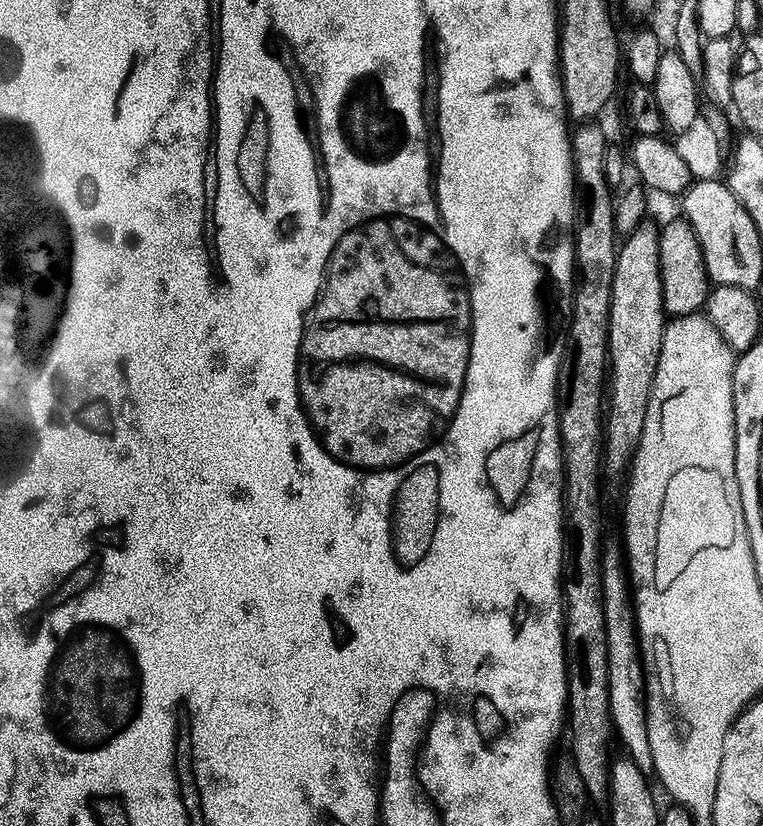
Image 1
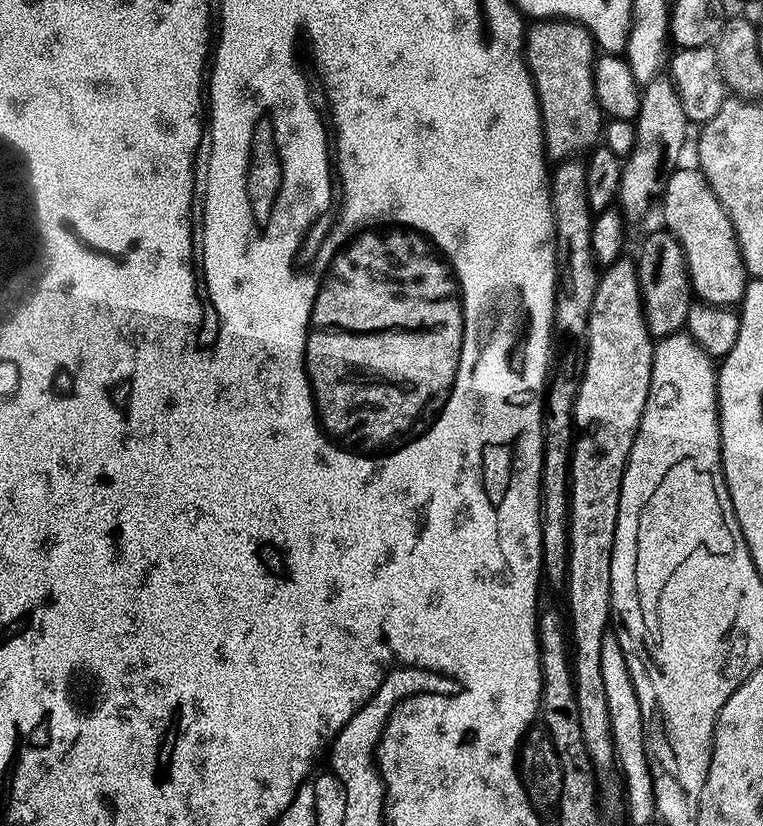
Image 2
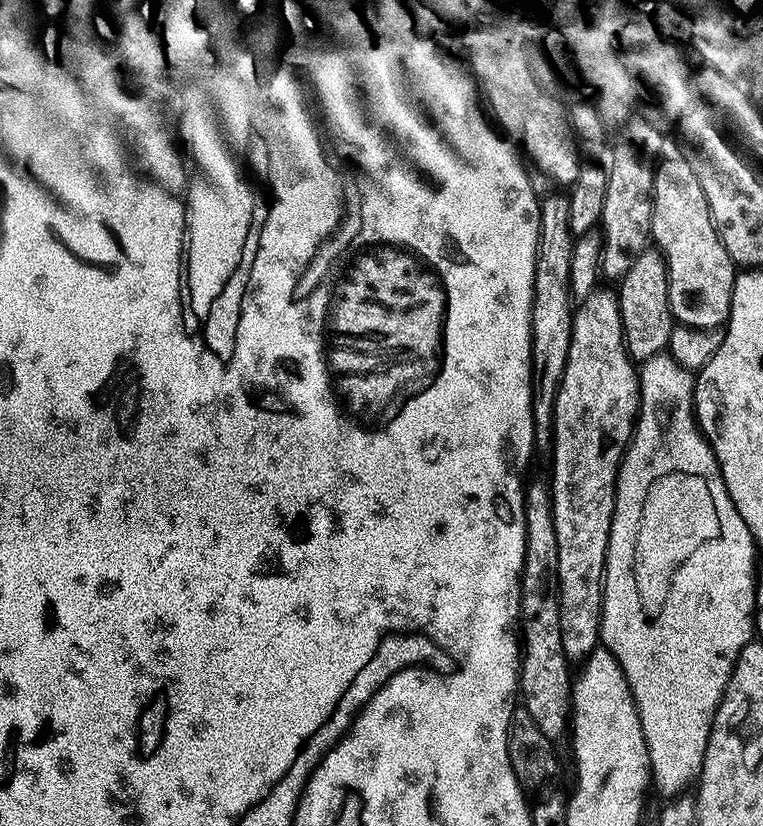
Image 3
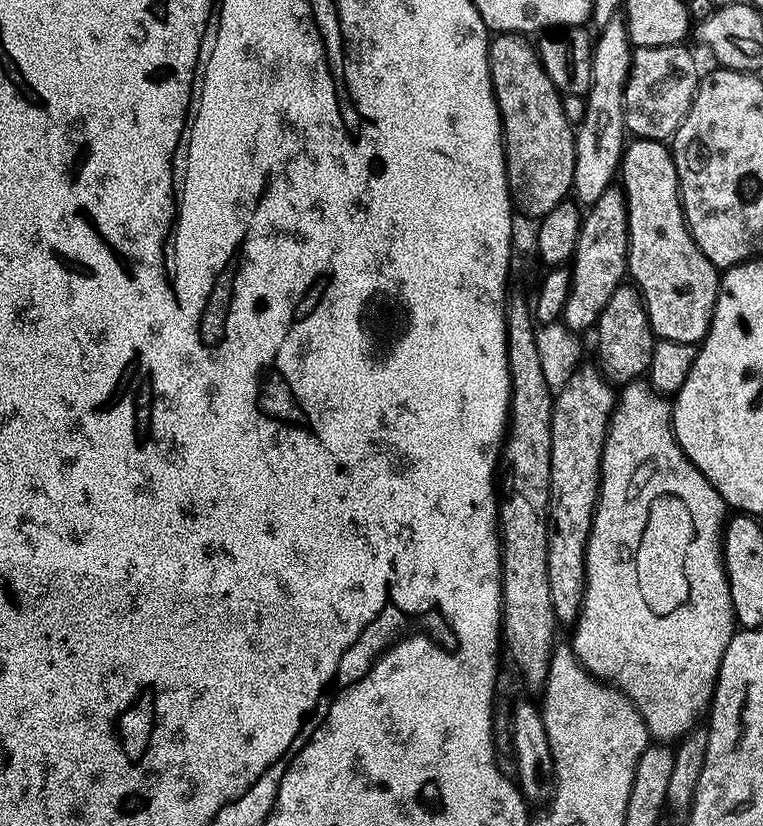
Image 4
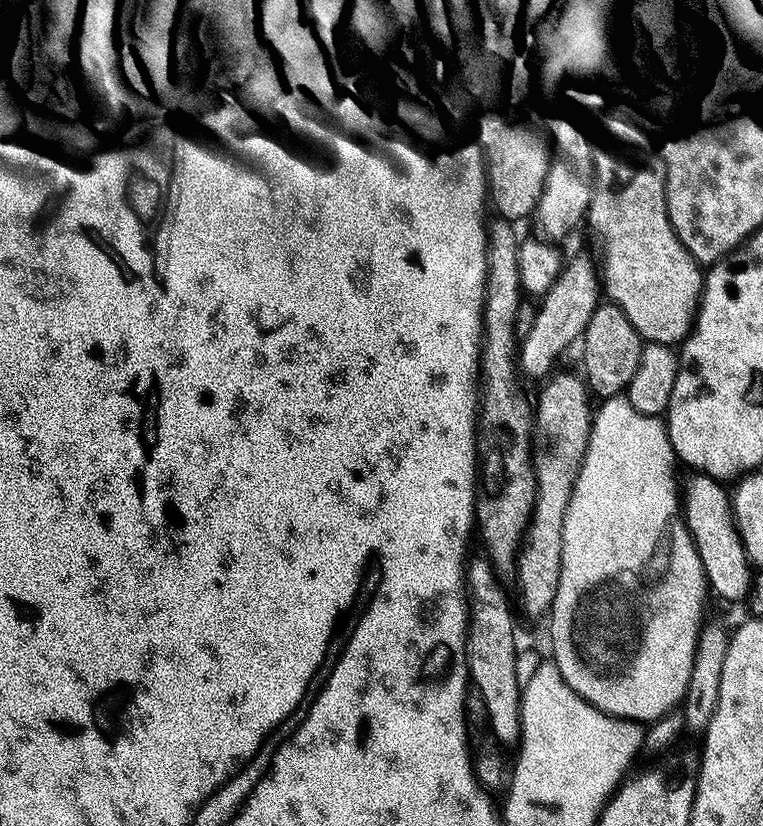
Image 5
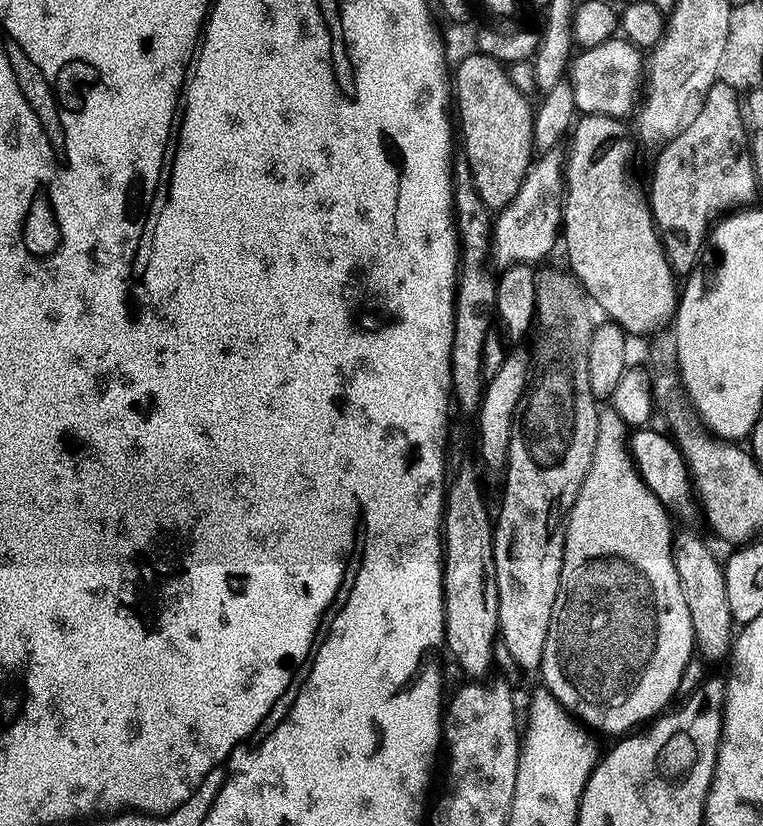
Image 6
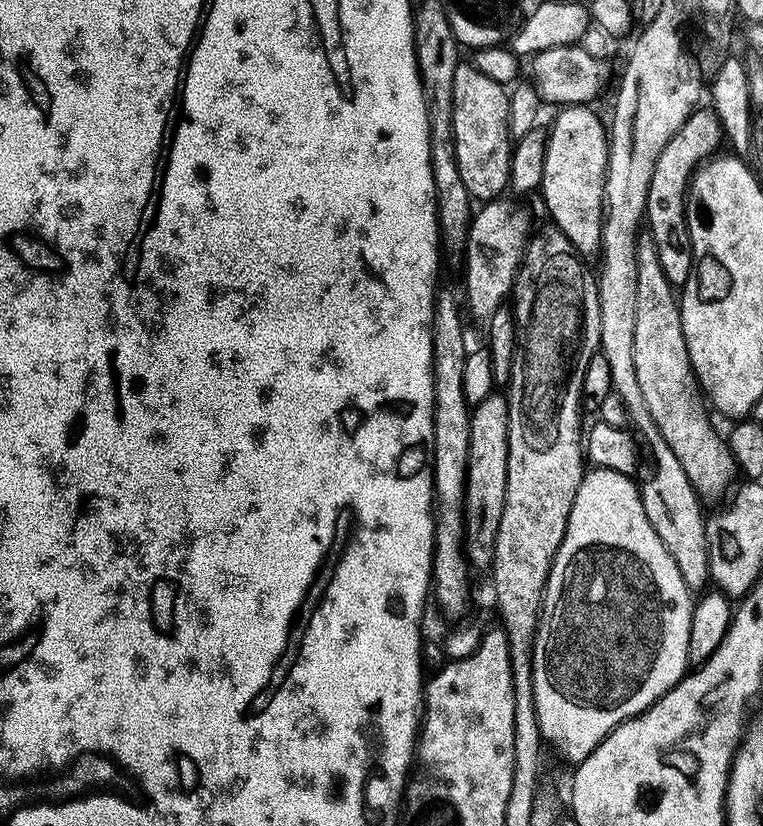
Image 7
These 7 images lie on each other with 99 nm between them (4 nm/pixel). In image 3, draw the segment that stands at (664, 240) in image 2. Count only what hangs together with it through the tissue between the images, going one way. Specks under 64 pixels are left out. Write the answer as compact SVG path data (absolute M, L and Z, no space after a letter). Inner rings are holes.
M646 250L636 259L634 266L618 281L620 317L624 331L624 347L633 361L643 362L659 356L668 347L674 327L672 311L668 309L668 267L659 251Z

